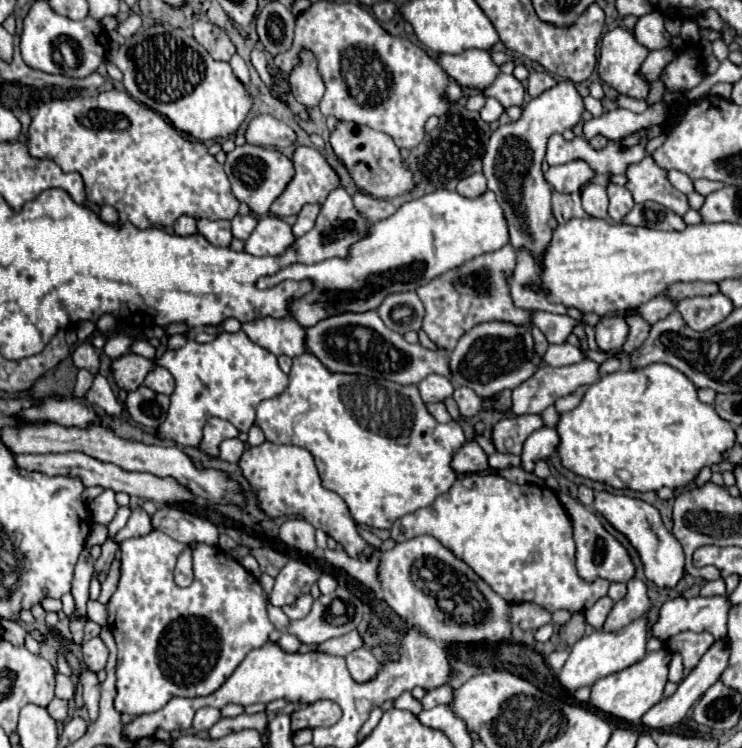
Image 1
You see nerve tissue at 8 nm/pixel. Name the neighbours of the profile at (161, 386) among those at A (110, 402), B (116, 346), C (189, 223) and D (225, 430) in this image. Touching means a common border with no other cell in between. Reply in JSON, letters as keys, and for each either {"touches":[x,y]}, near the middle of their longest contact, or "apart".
{"A":"apart","B":"apart","C":"apart","D":"apart"}

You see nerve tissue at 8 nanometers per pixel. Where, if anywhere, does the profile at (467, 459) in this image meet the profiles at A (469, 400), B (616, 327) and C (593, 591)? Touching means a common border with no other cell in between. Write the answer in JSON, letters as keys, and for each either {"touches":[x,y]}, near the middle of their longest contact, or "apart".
{"A":"apart","B":"apart","C":{"touches":[468,473]}}

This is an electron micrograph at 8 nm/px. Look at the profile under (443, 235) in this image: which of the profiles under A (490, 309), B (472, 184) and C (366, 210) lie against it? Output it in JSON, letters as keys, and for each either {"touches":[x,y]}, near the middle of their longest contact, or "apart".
{"A":{"touches":[461,264]},"B":{"touches":[470,197]},"C":{"touches":[387,218]}}

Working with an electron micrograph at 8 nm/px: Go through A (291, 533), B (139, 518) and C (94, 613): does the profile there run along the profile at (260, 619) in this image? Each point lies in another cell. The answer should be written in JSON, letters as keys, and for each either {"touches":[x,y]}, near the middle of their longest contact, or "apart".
{"A":"apart","B":{"touches":[135,537]},"C":{"touches":[106,615]}}

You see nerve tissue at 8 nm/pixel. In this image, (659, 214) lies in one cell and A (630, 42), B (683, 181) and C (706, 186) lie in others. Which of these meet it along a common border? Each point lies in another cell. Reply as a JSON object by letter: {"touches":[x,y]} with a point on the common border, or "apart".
{"A":"apart","B":"apart","C":"apart"}

